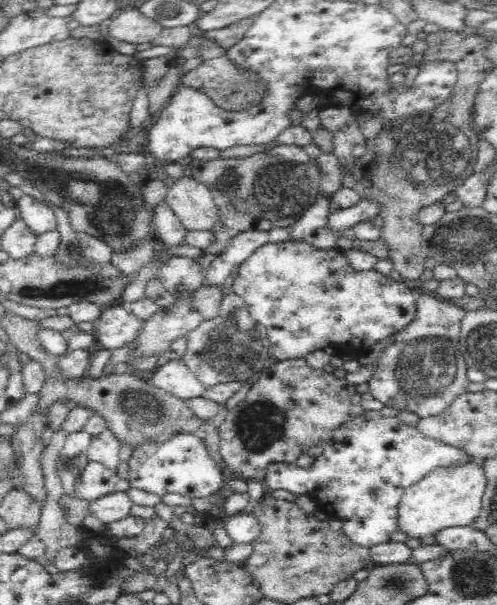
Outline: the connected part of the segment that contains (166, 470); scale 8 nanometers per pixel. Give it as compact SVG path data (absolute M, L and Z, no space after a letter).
M181 431L162 443L149 441L137 445L132 450L128 465L129 486L157 494L161 498L171 493L187 496L191 500L205 498L205 496L211 498L224 481L219 467L206 452L205 443L198 436L191 433L181 433Z

